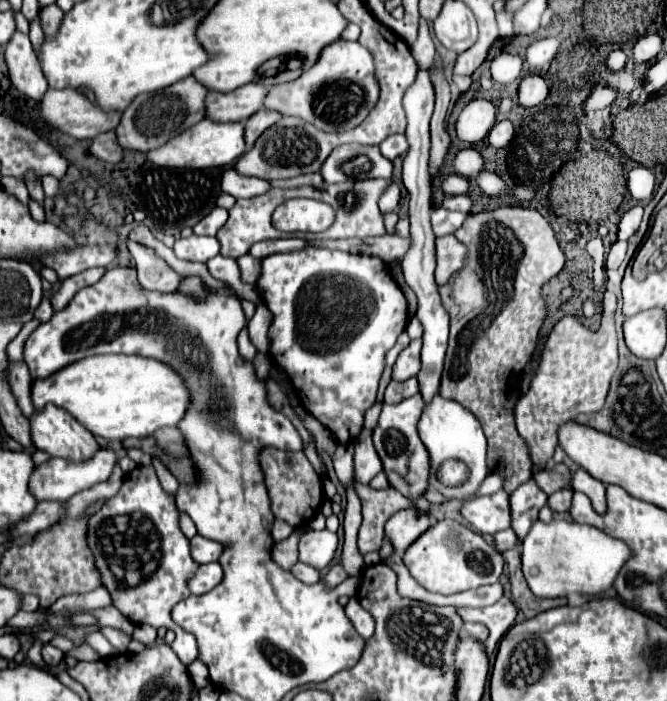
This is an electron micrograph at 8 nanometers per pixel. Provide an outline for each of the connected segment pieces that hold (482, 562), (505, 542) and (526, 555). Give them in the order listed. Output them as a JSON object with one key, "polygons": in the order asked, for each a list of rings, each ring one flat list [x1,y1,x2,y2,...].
{"polygons":[[[438,521,428,527,418,541,410,545,404,553,404,565,408,567,410,575,430,593,452,595,468,589,476,589,482,585,496,583,502,575,504,557,492,545,488,545,482,535,474,533,466,525,458,521]],[[504,529,504,531,498,531,494,535,494,541,498,545,498,551,506,551,506,549,514,549,518,545,518,537,514,531,510,529]],[[552,519,550,523,536,521,530,533,522,541,522,571,530,591,536,597,566,597,570,593,596,595,614,585,614,577,630,557,630,547,590,525,578,525,572,521]]]}

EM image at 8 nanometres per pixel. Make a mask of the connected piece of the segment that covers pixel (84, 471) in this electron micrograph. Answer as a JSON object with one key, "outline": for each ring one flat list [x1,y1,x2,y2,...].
{"outline":[[100,449,96,453,96,457,92,457,90,461,84,461,84,463,78,463,78,465,70,463,66,459,54,457,54,459,48,459,46,463,34,467,30,481,28,481,28,491,32,493,32,497,36,501,66,501,72,495,76,495,78,491,90,489,92,485,104,481,112,473,114,465,116,465,116,455,110,449]]}

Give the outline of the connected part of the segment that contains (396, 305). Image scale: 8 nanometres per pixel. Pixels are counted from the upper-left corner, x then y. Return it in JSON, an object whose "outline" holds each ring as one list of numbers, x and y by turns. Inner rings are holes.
{"outline":[[308,247,298,253,264,257,256,287,274,317,270,327,270,353,278,367,288,373,304,409,328,427,340,445,354,443,362,431,364,411,376,401,384,355,396,343,408,321,408,303,400,285,390,275,388,265,378,257]]}

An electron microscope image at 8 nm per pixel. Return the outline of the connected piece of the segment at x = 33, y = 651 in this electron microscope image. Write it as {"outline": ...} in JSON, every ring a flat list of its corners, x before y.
{"outline":[[35,639,34,640,34,645,30,648,30,650,28,651,28,658,35,663,39,668,41,669,46,669,46,664,43,661,43,658,41,656,41,649,43,647,43,643,38,640]]}

